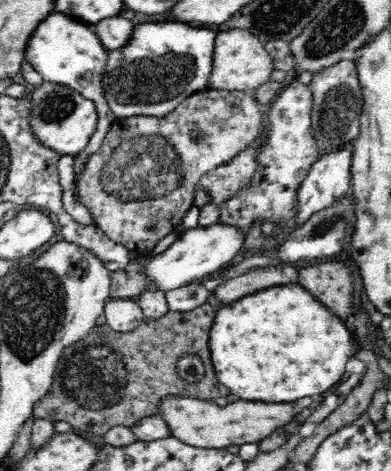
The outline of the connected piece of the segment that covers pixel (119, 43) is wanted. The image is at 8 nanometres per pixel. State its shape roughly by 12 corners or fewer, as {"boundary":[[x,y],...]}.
{"boundary":[[122,16],[96,21],[91,29],[106,49],[130,41],[134,26]]}

